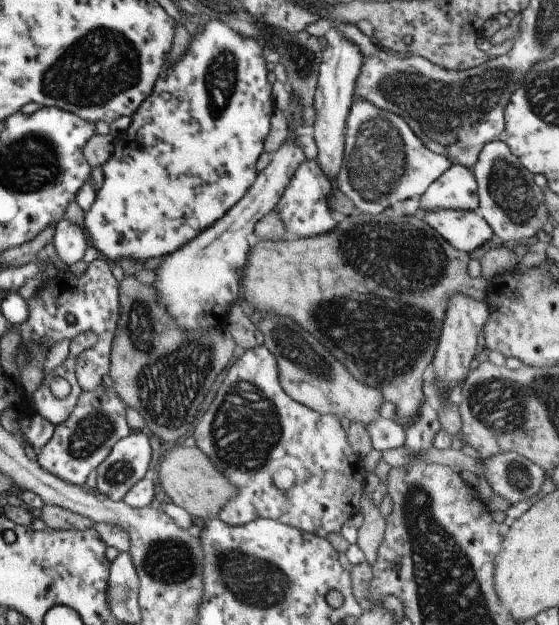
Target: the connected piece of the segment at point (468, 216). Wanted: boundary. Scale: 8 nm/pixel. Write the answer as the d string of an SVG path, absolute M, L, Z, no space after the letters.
M428 209L420 216L454 248L468 254L490 240L494 231L475 211Z

